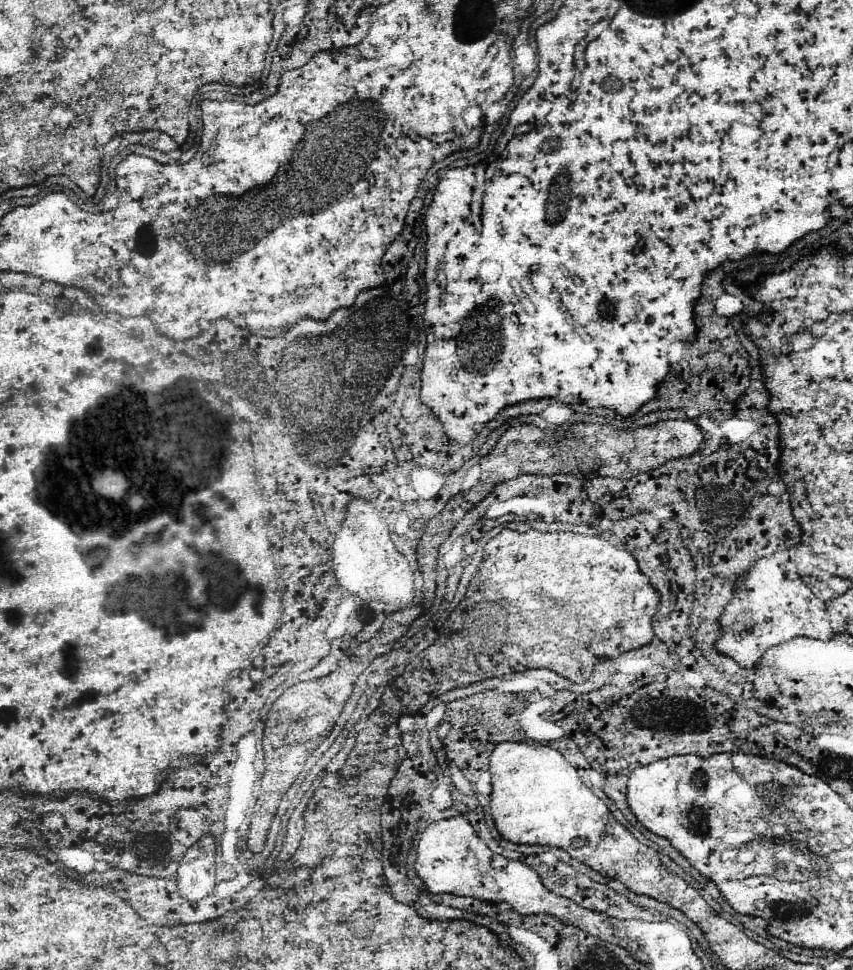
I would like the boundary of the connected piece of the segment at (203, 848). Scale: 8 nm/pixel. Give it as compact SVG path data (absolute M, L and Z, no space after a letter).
M204 835L196 845L188 849L182 863L178 865L176 881L180 895L188 901L200 901L208 897L216 887L214 877L216 843L212 835Z

